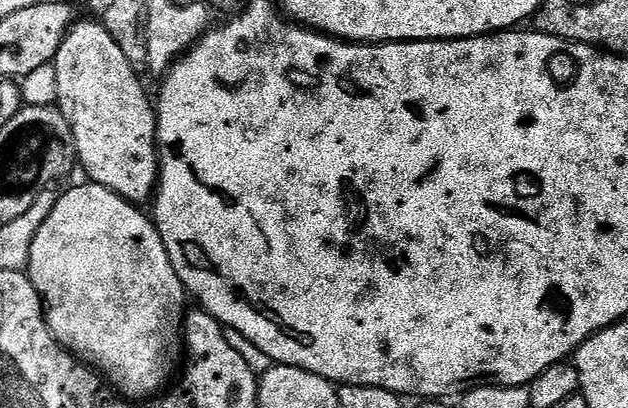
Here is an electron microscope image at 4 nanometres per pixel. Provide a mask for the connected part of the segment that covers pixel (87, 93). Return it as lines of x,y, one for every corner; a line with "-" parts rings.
81,22
61,41
61,47
51,65
57,77
57,101
61,114
73,130
73,143
77,149
77,162
89,173
88,181
105,186
120,198
134,204
145,204
154,197
159,177
159,147
157,144
157,111
151,94
145,91
138,71
123,56
119,44
100,22

